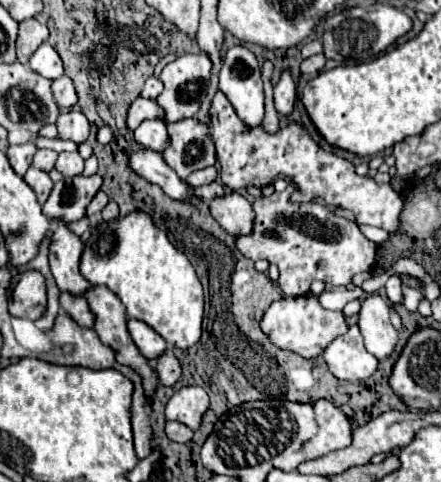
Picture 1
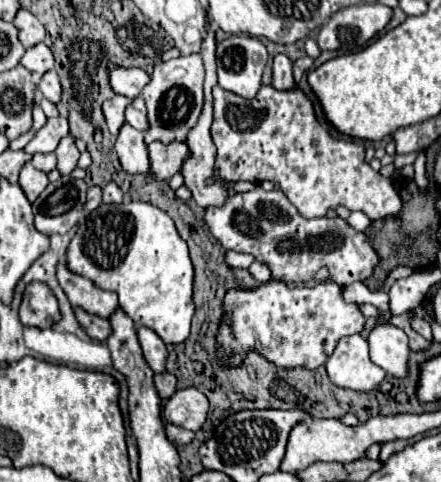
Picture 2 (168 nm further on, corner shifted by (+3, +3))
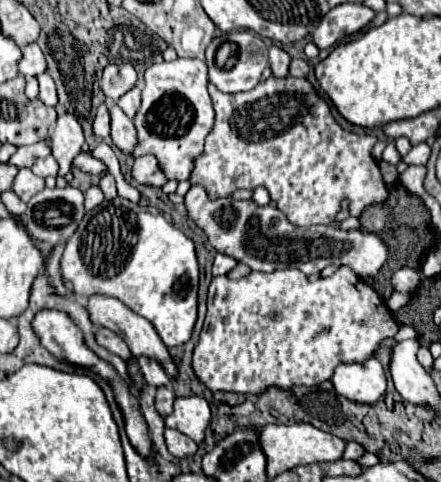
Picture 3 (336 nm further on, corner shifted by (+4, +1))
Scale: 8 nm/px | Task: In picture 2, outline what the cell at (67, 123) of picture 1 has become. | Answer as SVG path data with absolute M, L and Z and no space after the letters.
M53 116L47 124L35 134L35 138L25 146L25 152L53 152L63 136L69 134L69 120L65 116Z

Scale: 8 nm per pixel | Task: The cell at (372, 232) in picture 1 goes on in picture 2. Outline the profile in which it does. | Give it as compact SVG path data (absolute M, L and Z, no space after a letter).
M351 212L351 216L347 218L347 222L349 222L355 230L359 230L359 232L365 232L365 230L371 226L371 220L369 220L363 212Z

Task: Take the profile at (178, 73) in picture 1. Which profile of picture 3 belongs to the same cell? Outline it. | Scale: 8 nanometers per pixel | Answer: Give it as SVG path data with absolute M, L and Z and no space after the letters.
M178 58L174 62L158 62L146 68L144 72L144 90L142 90L142 106L134 116L134 126L138 130L138 146L134 148L134 156L154 154L158 158L160 170L168 180L188 180L194 168L194 162L204 154L204 140L214 126L214 108L208 96L208 70L206 64L198 58Z

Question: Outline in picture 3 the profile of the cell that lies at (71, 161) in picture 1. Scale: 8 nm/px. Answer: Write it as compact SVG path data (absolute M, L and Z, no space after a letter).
M70 112L58 116L56 124L52 126L52 154L60 164L60 176L66 176L66 172L72 168L72 158L82 150L82 144L84 132L76 116Z

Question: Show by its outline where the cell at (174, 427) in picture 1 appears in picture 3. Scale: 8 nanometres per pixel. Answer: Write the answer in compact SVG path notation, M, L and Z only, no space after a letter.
M166 428L164 436L166 436L166 446L168 446L170 454L174 454L176 458L188 458L188 456L194 456L196 450L198 450L196 442L190 440L190 438L186 438L186 436L184 436L182 432L178 432L178 430Z

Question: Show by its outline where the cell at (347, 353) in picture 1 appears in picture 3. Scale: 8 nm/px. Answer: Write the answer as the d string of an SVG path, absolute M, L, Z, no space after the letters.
M376 358L362 364L340 364L332 376L336 392L356 404L376 404L386 392L386 374Z

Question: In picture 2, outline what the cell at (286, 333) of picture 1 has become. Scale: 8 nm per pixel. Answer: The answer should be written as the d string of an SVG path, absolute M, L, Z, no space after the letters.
M271 278L257 290L227 290L225 312L227 318L217 334L221 344L219 356L233 366L243 360L247 350L257 350L277 366L305 366L315 370L325 364L339 338L361 332L365 324L365 316L357 304L347 304L333 280L301 288Z

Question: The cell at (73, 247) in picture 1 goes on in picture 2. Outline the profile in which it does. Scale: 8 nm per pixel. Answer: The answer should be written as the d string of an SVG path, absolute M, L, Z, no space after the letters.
M65 262L57 264L57 280L59 280L61 288L65 290L71 306L79 306L79 308L83 308L91 314L103 316L103 318L109 318L119 308L115 292L101 290L91 280L73 274Z

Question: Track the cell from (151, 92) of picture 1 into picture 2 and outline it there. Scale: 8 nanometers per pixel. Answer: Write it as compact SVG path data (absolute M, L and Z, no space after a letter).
M115 68L111 70L111 88L117 92L117 94L123 94L127 98L135 98L141 94L143 86L147 84L149 74L141 68Z

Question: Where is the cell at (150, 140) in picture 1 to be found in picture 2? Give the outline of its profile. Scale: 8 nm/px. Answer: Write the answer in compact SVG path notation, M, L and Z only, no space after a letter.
M141 96L133 98L133 102L131 102L131 106L127 108L125 116L127 116L127 122L129 122L135 130L147 132L147 108L145 108L145 102L143 102Z

